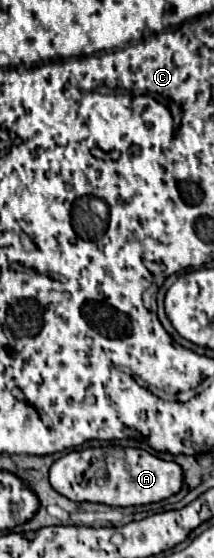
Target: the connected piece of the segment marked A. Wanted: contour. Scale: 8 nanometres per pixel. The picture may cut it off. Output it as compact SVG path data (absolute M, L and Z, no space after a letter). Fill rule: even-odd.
M81 449L57 459L49 469L51 487L71 501L105 505L147 505L171 497L181 489L183 471L175 461L163 461L143 449L125 449L125 457L109 455L109 449ZM101 461L101 463L99 463ZM99 463L99 465L97 465Z

